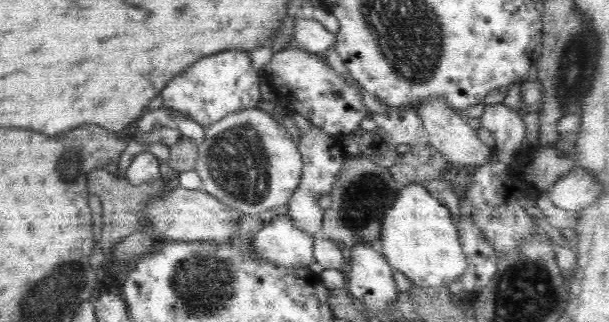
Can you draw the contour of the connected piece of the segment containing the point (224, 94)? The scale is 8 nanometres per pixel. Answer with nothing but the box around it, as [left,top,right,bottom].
[161,49,260,125]

